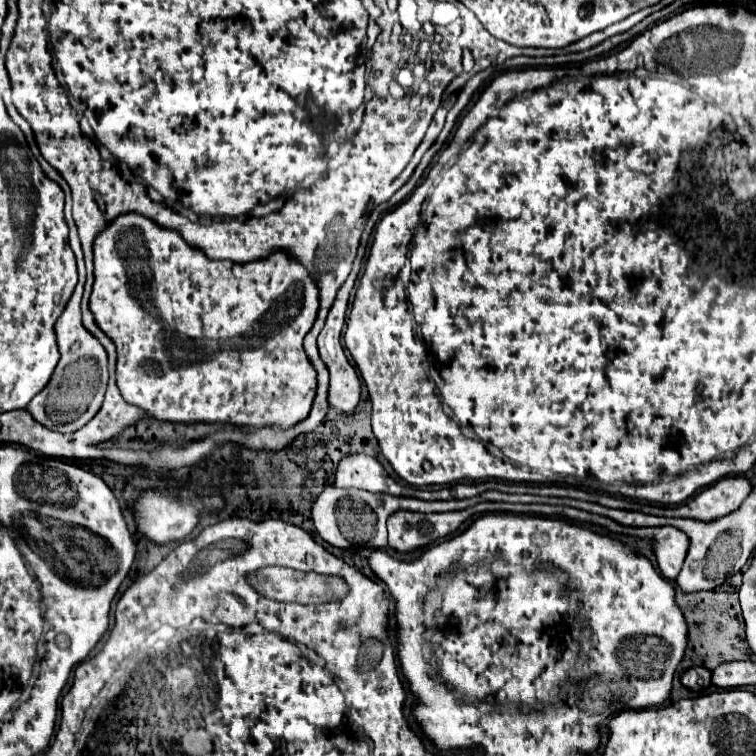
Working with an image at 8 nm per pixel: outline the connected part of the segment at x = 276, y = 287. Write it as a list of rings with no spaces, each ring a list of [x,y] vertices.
[[[123,214],[117,216],[105,232],[101,232],[95,240],[95,284],[91,292],[89,308],[101,326],[103,332],[117,346],[117,386],[121,388],[123,398],[129,404],[143,408],[147,414],[167,422],[229,422],[241,426],[277,426],[289,428],[307,418],[311,410],[311,402],[315,396],[315,370],[309,364],[303,352],[303,338],[311,330],[313,320],[317,316],[319,298],[317,286],[311,280],[309,272],[293,262],[285,252],[275,252],[267,260],[257,260],[249,264],[235,264],[229,260],[209,260],[201,250],[191,248],[183,242],[183,238],[173,230],[163,230],[155,222],[139,216],[139,214]]]

